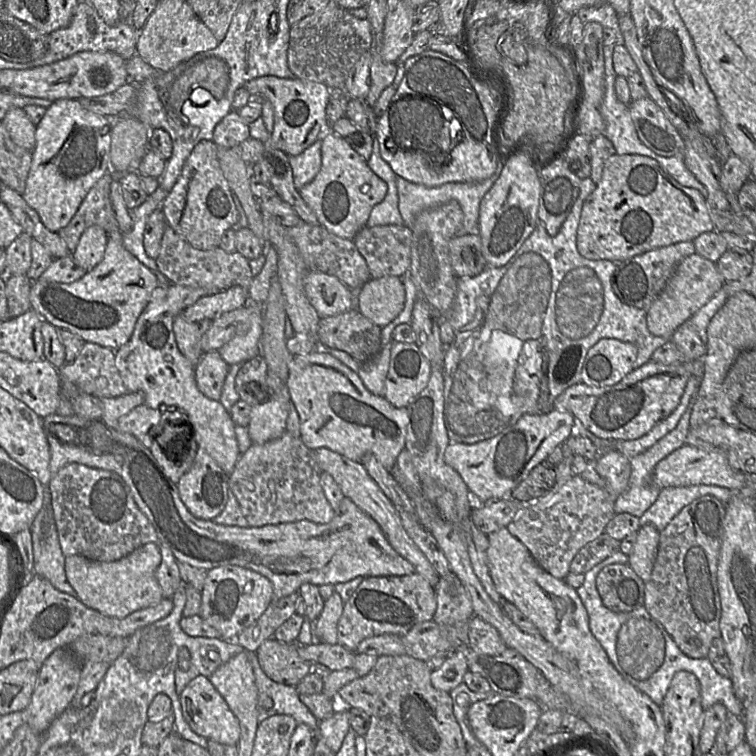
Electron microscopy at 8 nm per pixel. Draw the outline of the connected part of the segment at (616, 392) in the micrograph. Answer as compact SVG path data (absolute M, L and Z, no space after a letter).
M649 361L633 369L612 386L595 387L582 382L567 388L554 401L554 409L572 414L577 423L598 438L629 441L640 438L679 405L691 373L685 362L663 365Z

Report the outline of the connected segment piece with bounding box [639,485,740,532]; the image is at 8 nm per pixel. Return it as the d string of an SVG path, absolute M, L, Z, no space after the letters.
M714 485L663 488L654 504L640 516L639 524L640 526L654 525L661 532L685 506L694 500L712 495L726 504L736 491L740 490L731 490Z

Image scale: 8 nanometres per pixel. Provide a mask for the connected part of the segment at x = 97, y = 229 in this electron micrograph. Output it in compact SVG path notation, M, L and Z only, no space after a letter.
M90 226L82 233L70 256L78 266L88 271L102 260L107 241L107 233L100 226Z

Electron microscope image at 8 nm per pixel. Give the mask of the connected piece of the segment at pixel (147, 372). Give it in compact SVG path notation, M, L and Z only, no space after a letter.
M170 283L169 286L156 287L147 305L138 317L129 341L115 351L115 365L119 370L122 381L128 392L142 392L144 404L154 409L175 408L182 415L182 424L188 433L190 443L197 443L203 448L227 474L231 475L241 455L235 432L235 423L230 412L219 400L206 397L197 387L195 381L195 365L192 364L179 350L173 331L175 317L185 308L194 304L198 299L220 292L216 287L193 287Z

